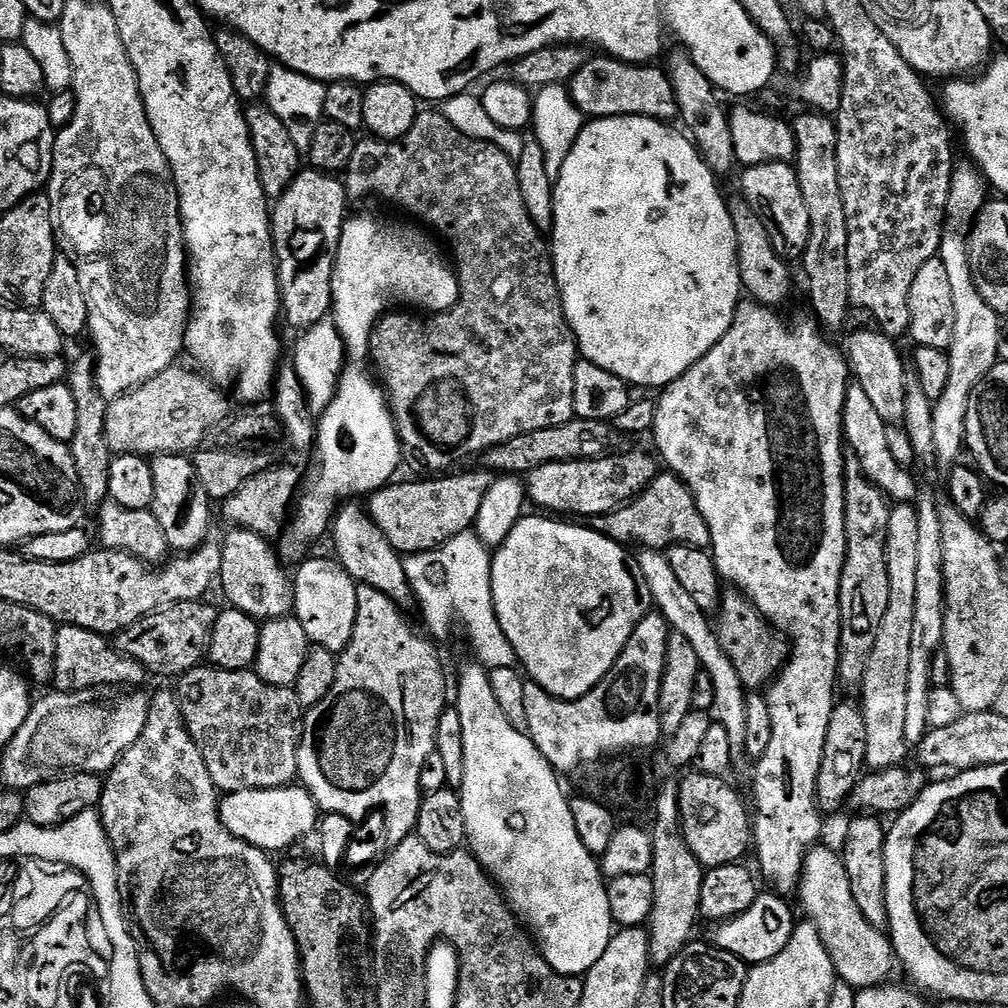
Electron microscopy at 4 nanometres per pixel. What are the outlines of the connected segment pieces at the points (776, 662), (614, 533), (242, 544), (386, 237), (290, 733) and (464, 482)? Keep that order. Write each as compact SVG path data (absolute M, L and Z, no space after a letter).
M728 590L723 593L719 616L718 635L721 648L726 658L733 663L744 688L767 689L786 659L785 641L773 631L768 621L739 590Z
M671 474L653 476L640 495L615 512L591 517L590 526L595 532L601 532L625 546L637 544L636 548L640 550L667 550L676 544L707 549L710 545L710 530L694 502L692 491L680 481L679 476Z
M233 529L221 543L222 570L220 571L219 585L227 598L226 601L231 607L238 609L247 616L254 617L261 622L269 620L285 619L295 609L293 602L293 590L291 577L284 572L276 556L277 553L271 550L271 544L265 537L258 535L248 529Z
M368 212L361 216L352 214L345 219L341 240L338 242L336 264L333 266L330 319L341 336L349 361L369 359L372 331L380 323L381 316L389 310L401 308L435 314L449 312L460 300L460 283L446 256L444 261L444 256L440 253L441 245L423 227L407 223L391 224L388 220L375 220Z
M201 666L185 672L179 677L178 684L184 726L190 738L194 738L206 762L206 770L210 770L210 778L214 778L221 793L229 794L247 788L282 788L297 779L302 768L300 736L304 733L305 709L300 707L295 687L279 688L267 684L252 670L231 672L211 666Z
M461 471L443 478L416 480L413 484L389 483L379 492L371 493L366 504L368 515L384 531L390 546L394 546L397 552L433 552L435 548L441 548L443 544L475 525L482 500L486 498L494 479L491 471L479 471Z

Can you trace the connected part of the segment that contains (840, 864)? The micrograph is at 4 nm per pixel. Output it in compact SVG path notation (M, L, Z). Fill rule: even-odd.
M813 846L804 857L804 869L800 871L798 897L807 919L815 926L825 944L836 975L849 987L859 990L883 985L884 980L898 968L896 949L883 931L876 929L862 916L854 902L843 859L828 848Z

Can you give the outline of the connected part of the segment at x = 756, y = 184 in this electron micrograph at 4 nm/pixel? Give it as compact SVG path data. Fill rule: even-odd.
M772 161L769 164L750 165L740 173L739 195L752 207L754 214L766 226L770 234L770 246L782 259L799 261L810 242L810 214L806 211L806 200L798 186L795 167L791 163Z

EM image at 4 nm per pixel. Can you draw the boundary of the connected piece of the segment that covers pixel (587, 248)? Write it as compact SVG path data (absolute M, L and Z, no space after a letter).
M645 116L589 119L573 142L560 176L554 181L553 190L553 226L550 231L552 269L556 272L564 313L576 336L579 355L602 366L602 370L610 370L610 374L622 378L629 386L637 384L640 388L656 388L655 390L667 388L679 376L686 374L686 370L690 370L694 362L701 360L718 343L722 334L730 330L736 309L742 303L738 234L734 234L732 209L729 201L724 201L724 196L716 185L716 173L710 170L710 166L706 166L691 139L683 131L680 132L675 132L663 120Z

